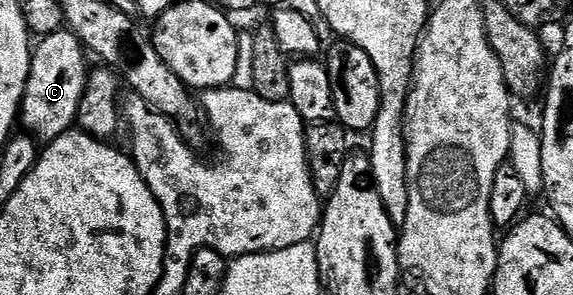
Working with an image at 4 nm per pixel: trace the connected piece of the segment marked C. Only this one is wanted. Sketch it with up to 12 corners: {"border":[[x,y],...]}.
{"border":[[70,31],[34,46],[21,125],[43,143],[76,124],[88,54]]}

